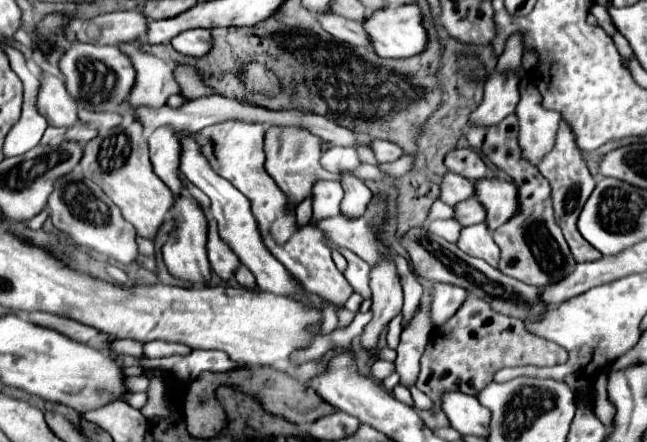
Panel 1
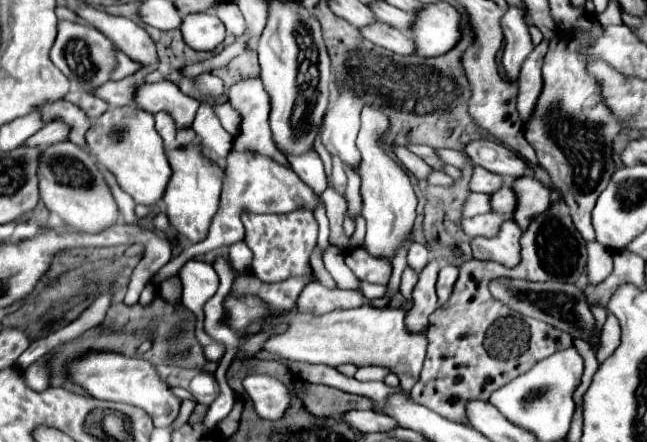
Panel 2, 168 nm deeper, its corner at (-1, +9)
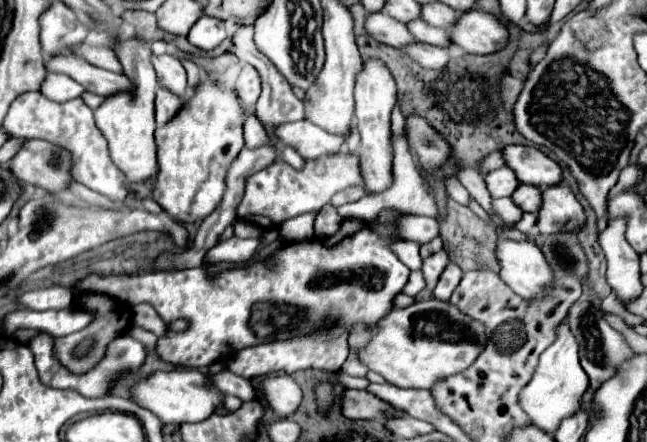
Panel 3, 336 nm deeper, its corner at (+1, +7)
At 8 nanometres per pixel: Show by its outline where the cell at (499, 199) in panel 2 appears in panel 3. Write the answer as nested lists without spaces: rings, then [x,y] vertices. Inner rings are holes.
[[[520,184],[514,194],[512,200],[516,206],[522,208],[522,212],[538,212],[540,208],[540,190],[536,186],[530,184]]]

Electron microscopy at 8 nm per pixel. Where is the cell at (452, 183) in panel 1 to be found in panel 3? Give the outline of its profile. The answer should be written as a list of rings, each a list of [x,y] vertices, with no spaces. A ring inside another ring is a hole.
[[[498,168],[498,170],[484,174],[484,182],[486,182],[486,188],[492,198],[510,196],[516,190],[516,186],[520,184],[510,168]]]

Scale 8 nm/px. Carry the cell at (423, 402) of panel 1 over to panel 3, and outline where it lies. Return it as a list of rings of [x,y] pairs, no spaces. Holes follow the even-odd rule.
[[[436,298],[414,302],[408,308],[390,310],[378,322],[368,344],[358,348],[358,360],[394,386],[428,390],[438,378],[462,372],[474,362],[486,340],[482,328],[480,322],[466,318],[448,302]]]

